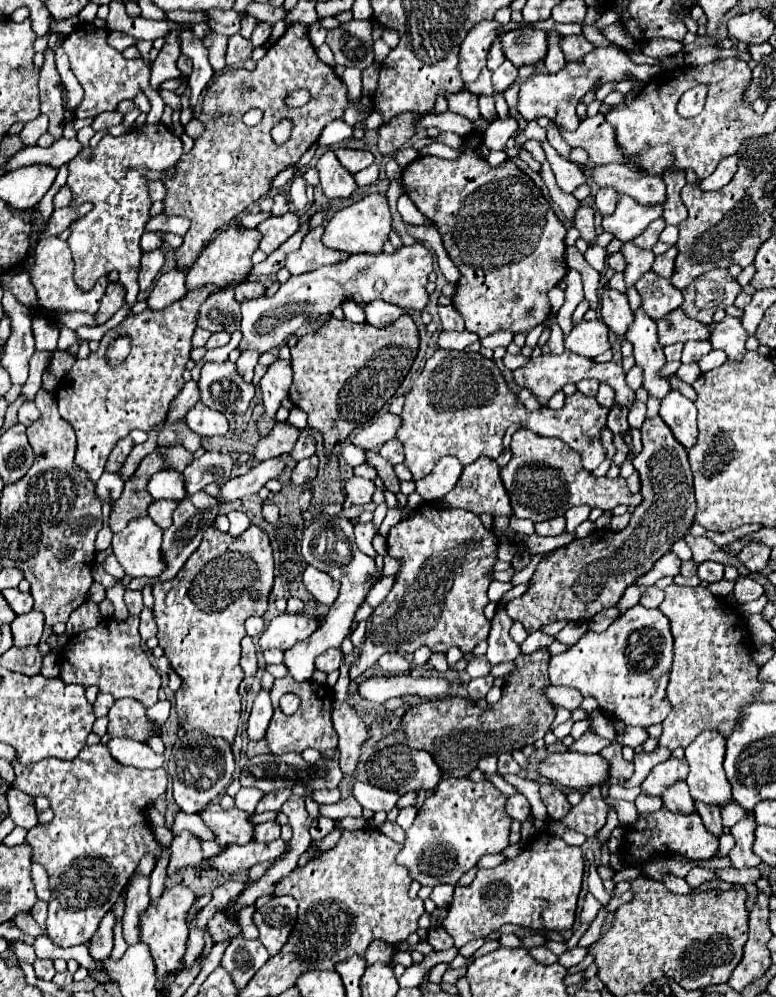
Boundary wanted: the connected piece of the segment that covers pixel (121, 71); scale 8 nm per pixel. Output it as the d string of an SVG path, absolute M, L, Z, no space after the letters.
M95 24L77 26L67 36L67 40L63 42L63 50L69 56L71 72L75 74L75 78L79 80L79 84L85 90L83 102L73 112L75 118L95 118L95 116L99 116L103 112L115 110L121 100L135 98L137 92L143 90L147 94L147 98L151 100L151 122L161 120L165 102L161 100L159 92L155 92L149 86L149 68L147 68L147 64L143 62L143 58L127 60L127 58L121 56L119 50L111 48L107 44L107 30L105 28L97 28Z

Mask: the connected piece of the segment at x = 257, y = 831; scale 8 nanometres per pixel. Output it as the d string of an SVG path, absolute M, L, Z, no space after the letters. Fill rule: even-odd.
M275 820L257 824L257 826L253 828L253 840L257 840L257 842L267 844L267 842L273 842L273 840L277 840L277 838L279 838L279 824L277 824Z

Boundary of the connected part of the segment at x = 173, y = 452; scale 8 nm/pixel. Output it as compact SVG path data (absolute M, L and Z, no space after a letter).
M181 444L161 446L161 448L159 448L159 456L163 458L165 464L169 464L171 470L179 470L179 472L183 472L185 466L191 464L191 460L193 460L193 452L189 452L189 450L183 448Z

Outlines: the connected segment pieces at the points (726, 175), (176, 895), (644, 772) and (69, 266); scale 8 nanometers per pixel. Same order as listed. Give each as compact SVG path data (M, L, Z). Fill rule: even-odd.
M737 154L727 156L727 158L717 166L717 170L709 176L709 179L705 178L700 182L699 187L703 191L723 188L725 184L729 184L729 180L733 178L733 174L737 172L737 166L739 166L739 156L737 156Z
M177 886L177 888L165 890L165 898L161 898L159 904L149 906L145 916L141 916L141 942L149 944L149 948L151 948L159 980L167 972L177 970L179 968L179 960L185 954L187 934L189 934L189 928L187 928L187 922L185 922L185 912L189 912L193 900L195 900L195 894L189 888Z
M657 748L653 752L639 752L634 757L634 773L625 783L624 787L631 788L640 786L643 780L651 772L651 768L671 756L669 750Z
M51 236L51 238L41 240L37 244L37 248L35 248L35 268L31 270L31 282L33 282L35 290L37 290L39 306L43 308L41 312L47 318L51 318L53 322L57 322L55 314L59 314L63 310L71 310L71 312L79 310L79 312L95 314L97 308L99 308L101 296L105 294L105 288L107 288L107 276L97 280L91 290L81 290L79 286L75 286L75 280L73 280L73 258L71 258L69 246L67 246L67 242L59 240L57 236Z

